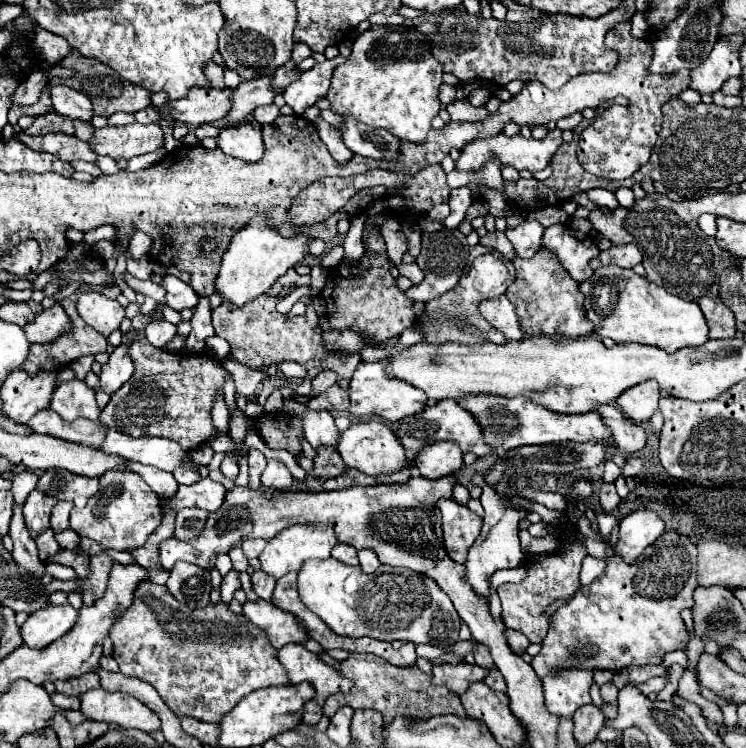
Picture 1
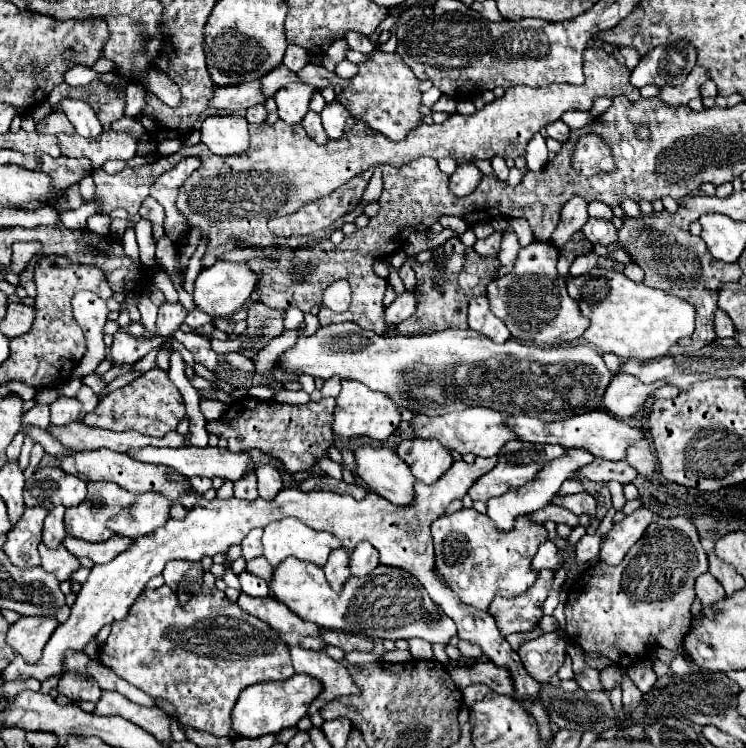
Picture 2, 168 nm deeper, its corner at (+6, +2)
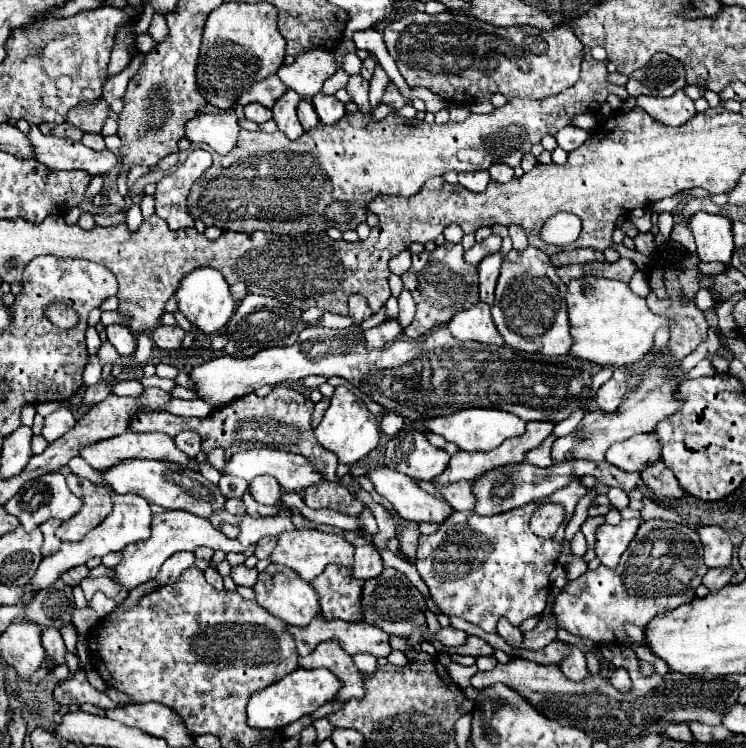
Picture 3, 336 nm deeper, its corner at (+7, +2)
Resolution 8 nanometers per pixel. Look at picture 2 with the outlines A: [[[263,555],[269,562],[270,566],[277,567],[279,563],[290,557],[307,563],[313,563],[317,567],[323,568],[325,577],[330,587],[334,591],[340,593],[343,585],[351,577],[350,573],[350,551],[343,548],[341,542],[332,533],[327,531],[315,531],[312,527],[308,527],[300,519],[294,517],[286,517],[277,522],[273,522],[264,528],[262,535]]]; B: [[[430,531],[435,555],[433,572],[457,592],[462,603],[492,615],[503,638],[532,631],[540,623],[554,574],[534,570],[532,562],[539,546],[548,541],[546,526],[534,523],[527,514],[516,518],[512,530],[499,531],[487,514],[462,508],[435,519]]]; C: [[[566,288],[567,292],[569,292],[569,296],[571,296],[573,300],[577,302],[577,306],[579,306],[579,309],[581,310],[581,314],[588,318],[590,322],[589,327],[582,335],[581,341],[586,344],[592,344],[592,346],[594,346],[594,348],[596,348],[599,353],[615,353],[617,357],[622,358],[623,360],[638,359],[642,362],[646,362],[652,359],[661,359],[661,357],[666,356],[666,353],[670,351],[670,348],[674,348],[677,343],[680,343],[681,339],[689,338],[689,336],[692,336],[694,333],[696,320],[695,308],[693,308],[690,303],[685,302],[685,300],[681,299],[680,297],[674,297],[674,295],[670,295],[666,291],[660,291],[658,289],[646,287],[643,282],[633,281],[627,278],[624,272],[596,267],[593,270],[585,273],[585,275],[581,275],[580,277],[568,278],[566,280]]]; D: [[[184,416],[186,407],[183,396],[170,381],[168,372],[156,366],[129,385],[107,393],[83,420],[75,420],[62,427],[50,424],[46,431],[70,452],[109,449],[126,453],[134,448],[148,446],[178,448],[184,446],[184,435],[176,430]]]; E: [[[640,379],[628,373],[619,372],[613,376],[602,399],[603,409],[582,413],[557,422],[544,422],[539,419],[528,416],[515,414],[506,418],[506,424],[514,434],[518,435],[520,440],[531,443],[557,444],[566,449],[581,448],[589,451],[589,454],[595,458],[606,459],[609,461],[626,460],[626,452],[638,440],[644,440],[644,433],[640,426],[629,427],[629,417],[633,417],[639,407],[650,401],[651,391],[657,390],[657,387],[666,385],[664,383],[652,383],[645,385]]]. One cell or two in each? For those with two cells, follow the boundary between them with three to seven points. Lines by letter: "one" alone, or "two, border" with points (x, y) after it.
A: two, border (342, 548), (334, 549), (328, 555), (323, 567)
B: two, border (539, 570), (536, 579), (526, 591), (514, 597), (498, 595), (489, 604), (488, 611)
C: one
D: two, border (82, 422), (89, 426), (115, 431), (135, 430), (150, 436), (162, 436), (175, 430)
E: two, border (603, 409), (620, 419), (628, 421)

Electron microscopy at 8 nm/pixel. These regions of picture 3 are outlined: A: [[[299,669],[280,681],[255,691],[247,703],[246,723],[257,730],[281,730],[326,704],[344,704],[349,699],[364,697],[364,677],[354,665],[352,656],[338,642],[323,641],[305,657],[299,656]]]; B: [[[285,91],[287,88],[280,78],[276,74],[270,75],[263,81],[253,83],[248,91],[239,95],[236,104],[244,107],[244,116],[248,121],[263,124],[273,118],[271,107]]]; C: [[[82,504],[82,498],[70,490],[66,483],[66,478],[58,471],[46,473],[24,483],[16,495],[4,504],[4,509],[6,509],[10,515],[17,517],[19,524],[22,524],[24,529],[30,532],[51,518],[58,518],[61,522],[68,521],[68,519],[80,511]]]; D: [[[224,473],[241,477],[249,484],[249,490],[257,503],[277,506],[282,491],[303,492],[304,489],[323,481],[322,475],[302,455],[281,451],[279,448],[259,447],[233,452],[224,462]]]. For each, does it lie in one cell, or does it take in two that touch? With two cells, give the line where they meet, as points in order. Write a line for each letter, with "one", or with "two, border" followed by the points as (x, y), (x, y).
A: two, border (299, 668), (325, 667), (340, 681), (337, 692), (329, 702)
B: two, border (243, 106), (257, 102), (270, 108)
C: one
D: two, border (248, 483), (255, 477), (268, 474), (277, 481), (282, 490)

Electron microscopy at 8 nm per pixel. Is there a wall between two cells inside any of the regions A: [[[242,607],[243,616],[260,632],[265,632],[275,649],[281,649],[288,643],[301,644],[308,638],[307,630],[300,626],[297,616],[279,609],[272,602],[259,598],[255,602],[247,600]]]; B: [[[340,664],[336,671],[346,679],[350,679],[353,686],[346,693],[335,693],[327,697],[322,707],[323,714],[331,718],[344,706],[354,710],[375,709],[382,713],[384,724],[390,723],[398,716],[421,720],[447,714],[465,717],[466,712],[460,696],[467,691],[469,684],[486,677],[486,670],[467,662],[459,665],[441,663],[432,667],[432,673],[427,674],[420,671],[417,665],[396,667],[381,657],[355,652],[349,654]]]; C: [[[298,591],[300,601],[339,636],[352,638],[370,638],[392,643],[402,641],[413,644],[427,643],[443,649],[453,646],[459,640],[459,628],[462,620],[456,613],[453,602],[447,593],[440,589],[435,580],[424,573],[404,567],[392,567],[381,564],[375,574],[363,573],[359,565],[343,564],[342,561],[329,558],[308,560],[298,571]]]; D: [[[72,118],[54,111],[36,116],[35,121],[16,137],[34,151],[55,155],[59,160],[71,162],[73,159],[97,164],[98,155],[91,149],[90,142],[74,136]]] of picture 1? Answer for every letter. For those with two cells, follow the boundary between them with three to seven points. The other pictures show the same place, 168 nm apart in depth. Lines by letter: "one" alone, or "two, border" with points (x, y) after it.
A: one
B: two, border (431, 673), (430, 682), (433, 685), (443, 685), (459, 696)
C: one
D: two, border (23, 132), (32, 135), (40, 135), (47, 132), (63, 132), (73, 136)

